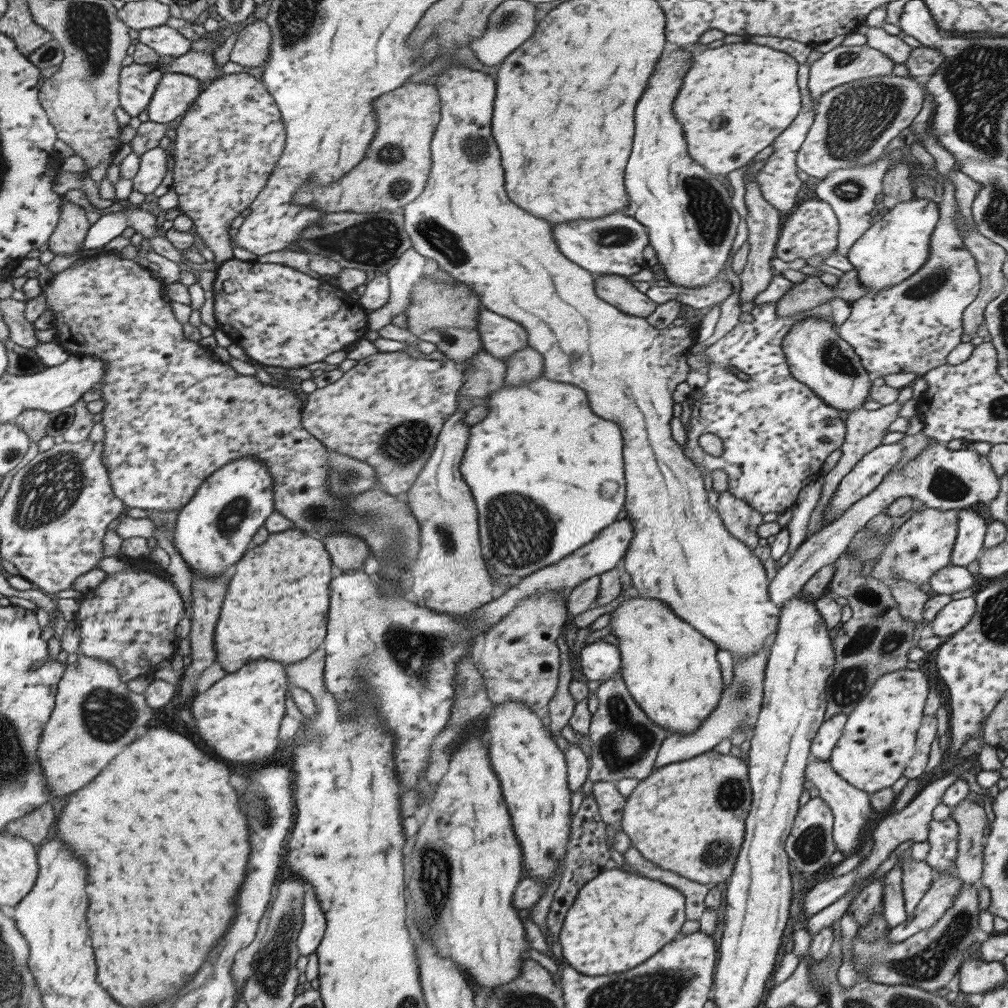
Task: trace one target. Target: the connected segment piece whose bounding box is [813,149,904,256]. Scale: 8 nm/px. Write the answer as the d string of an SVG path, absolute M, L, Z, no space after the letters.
M893 149L883 152L873 162L853 168L840 168L828 172L825 178L813 188L815 196L826 202L838 220L837 244L835 252L845 256L850 246L869 228L873 212L876 211L875 195L882 192L882 179L888 175L892 160L904 156L904 152Z

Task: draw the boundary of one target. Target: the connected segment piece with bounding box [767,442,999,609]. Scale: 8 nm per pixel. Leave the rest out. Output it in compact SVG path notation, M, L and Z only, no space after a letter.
M931 443L920 453L917 453L909 462L898 469L892 469L884 480L872 492L863 496L857 503L851 504L839 518L832 520L819 532L814 533L805 542L802 542L785 565L780 567L775 576L768 582L768 599L777 609L781 608L787 598L793 596L820 568L832 564L853 540L853 536L866 522L881 514L897 498L910 496L922 502L922 508L935 508L935 510L965 510L976 504L988 506L999 492L997 476L992 472L989 461L983 455L966 448L950 450L946 443Z

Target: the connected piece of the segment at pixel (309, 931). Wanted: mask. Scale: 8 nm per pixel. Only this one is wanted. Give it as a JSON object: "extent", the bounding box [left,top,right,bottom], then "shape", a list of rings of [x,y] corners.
{"extent":[296,888,326,957],"shape":[[[313,888],[304,894],[302,923],[296,938],[297,954],[307,957],[314,953],[322,939],[326,920]]]}

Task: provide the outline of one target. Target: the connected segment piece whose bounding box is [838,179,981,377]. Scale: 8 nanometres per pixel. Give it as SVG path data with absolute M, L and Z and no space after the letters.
M943 179L942 197L938 199L938 219L931 231L928 242L928 257L919 271L907 279L882 288L877 292L868 291L850 305L848 318L839 326L838 335L855 351L861 366L881 376L896 372L914 372L921 376L929 369L946 364L945 357L960 342L962 312L977 296L980 287L979 273L973 255L964 247L954 225L954 188L949 179Z

